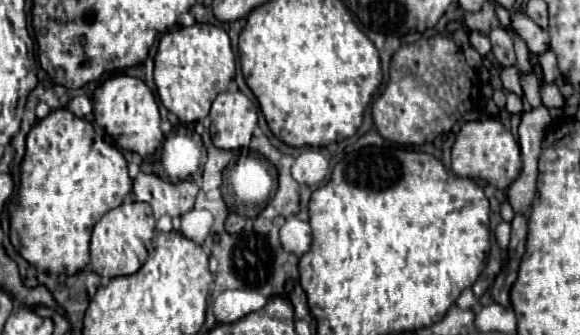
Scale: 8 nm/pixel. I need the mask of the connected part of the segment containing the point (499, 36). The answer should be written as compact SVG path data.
M496 26L496 28L492 28L492 32L490 32L490 40L492 40L494 58L496 58L502 66L514 66L516 56L514 56L514 44L512 44L510 34L508 34L504 28Z

